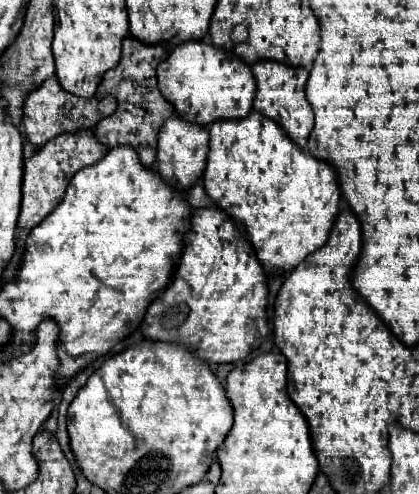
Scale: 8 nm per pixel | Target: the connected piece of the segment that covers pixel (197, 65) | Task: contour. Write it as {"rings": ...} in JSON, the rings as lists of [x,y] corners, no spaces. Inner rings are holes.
{"rings":[[[187,40],[173,48],[167,60],[157,68],[159,90],[175,106],[181,118],[193,124],[209,124],[221,118],[243,118],[255,96],[251,66],[239,56],[227,56],[225,50],[203,40]]]}

